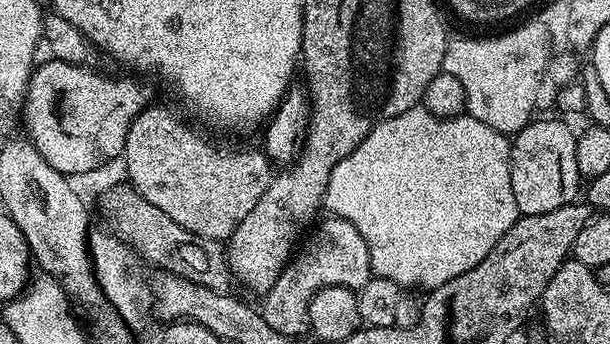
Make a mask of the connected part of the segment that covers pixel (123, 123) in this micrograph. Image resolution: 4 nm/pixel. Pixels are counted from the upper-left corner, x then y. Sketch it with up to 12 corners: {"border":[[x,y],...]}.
{"border":[[52,58],[29,78],[26,135],[76,178],[124,153],[150,103],[113,80]]}

